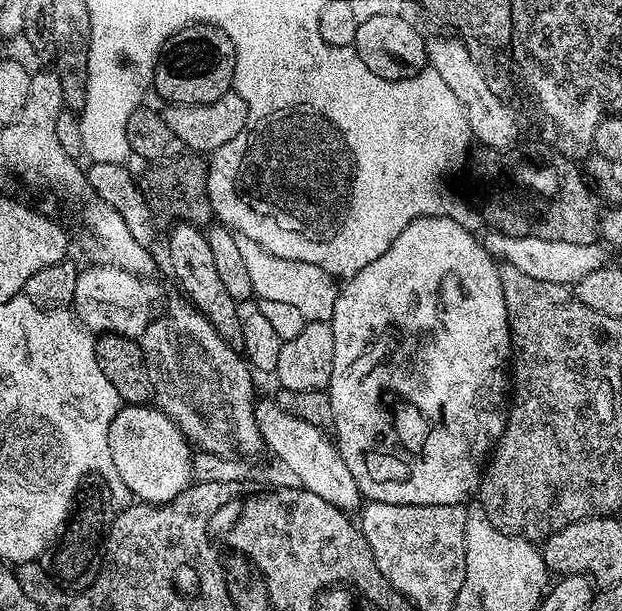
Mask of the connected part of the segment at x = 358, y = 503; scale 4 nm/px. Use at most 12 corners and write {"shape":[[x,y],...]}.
{"shape":[[274,400],[254,407],[265,449],[301,489],[343,512],[358,478],[322,428]]}

